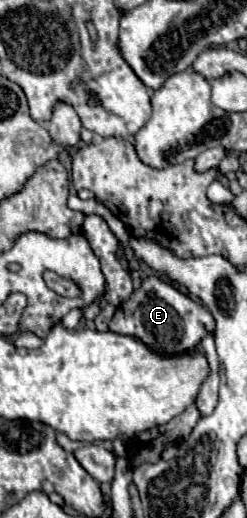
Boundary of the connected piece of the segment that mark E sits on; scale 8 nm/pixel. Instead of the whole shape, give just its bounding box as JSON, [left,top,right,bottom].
[109,276,215,354]

